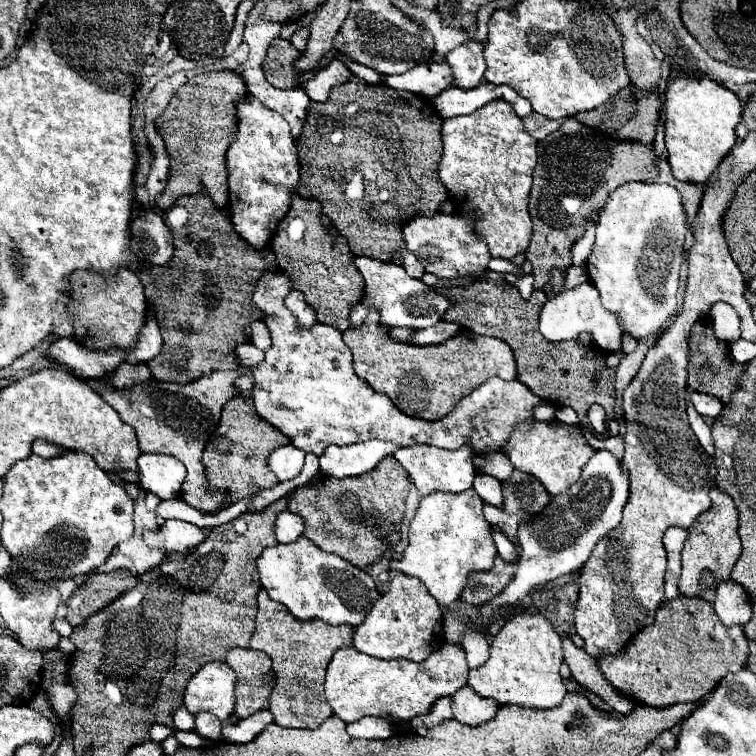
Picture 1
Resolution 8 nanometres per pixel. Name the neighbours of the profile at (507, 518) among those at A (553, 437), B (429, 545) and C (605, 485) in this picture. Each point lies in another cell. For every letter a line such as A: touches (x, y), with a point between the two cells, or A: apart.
A: touches (536, 479)
B: touches (487, 521)
C: touches (530, 519)

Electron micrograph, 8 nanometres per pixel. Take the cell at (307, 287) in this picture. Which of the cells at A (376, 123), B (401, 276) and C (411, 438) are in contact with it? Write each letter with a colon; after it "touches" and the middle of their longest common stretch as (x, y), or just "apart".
A: touches (329, 220)
B: touches (357, 303)
C: touches (331, 325)

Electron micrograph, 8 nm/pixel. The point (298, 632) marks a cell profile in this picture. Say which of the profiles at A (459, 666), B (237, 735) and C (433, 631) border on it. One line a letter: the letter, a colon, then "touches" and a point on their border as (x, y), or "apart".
A: touches (325, 675)
B: touches (272, 714)
C: touches (352, 635)

